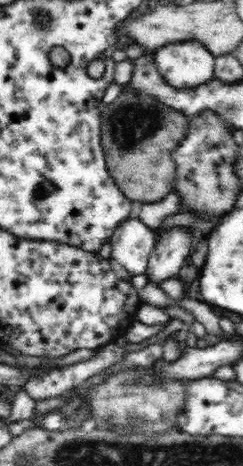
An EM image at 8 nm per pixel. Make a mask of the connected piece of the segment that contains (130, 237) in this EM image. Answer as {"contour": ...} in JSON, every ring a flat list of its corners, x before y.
{"contour":[[136,215,122,221,111,236,112,258,133,276,145,274,156,246,156,234]]}

